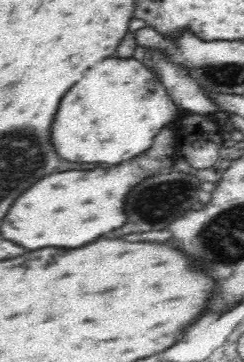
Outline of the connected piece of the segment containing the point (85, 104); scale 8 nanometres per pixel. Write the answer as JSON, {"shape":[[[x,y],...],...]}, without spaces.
{"shape":[[[106,58],[94,64],[86,76],[70,90],[70,96],[62,100],[58,120],[54,122],[54,146],[62,158],[72,162],[120,164],[148,150],[154,144],[158,132],[181,116],[178,105],[172,100],[156,74],[136,58]]]}

